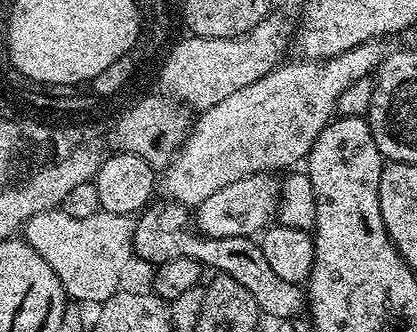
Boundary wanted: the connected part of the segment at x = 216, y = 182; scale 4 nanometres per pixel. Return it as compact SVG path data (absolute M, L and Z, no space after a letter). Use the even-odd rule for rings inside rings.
M378 39L376 41L368 41L359 47L355 47L351 51L343 51L343 55L338 57L327 57L324 61L310 61L308 59L296 59L288 65L282 63L276 69L272 69L267 75L263 75L263 79L255 79L255 83L247 83L247 87L242 87L240 91L233 92L232 95L227 95L227 99L223 99L223 103L215 103L215 107L204 110L200 114L201 117L192 122L189 136L186 137L185 142L181 144L173 160L168 165L164 166L162 175L159 177L159 189L166 194L164 195L168 200L176 201L182 207L196 207L199 203L203 203L203 199L211 199L211 195L215 195L215 191L223 191L223 187L229 186L231 183L239 183L239 179L251 176L252 173L269 173L270 171L277 171L273 169L281 169L280 171L288 170L296 161L304 162L308 158L309 152L313 150L315 139L325 130L325 126L329 124L331 118L334 116L337 100L339 95L343 95L343 91L347 91L347 87L351 87L351 83L355 83L355 79L360 77L368 77L380 65L381 60L387 55L386 42Z

